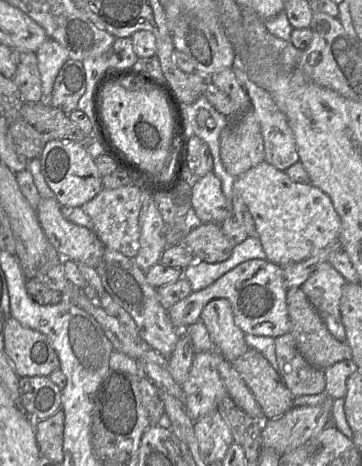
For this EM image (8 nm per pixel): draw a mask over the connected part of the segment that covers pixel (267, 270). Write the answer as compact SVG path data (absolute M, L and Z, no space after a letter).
M250 259L224 274L210 286L192 292L168 310L168 315L177 330L185 329L200 321L203 308L211 300L227 299L232 306L234 322L244 334L276 338L291 332L287 292L281 266L266 259Z

